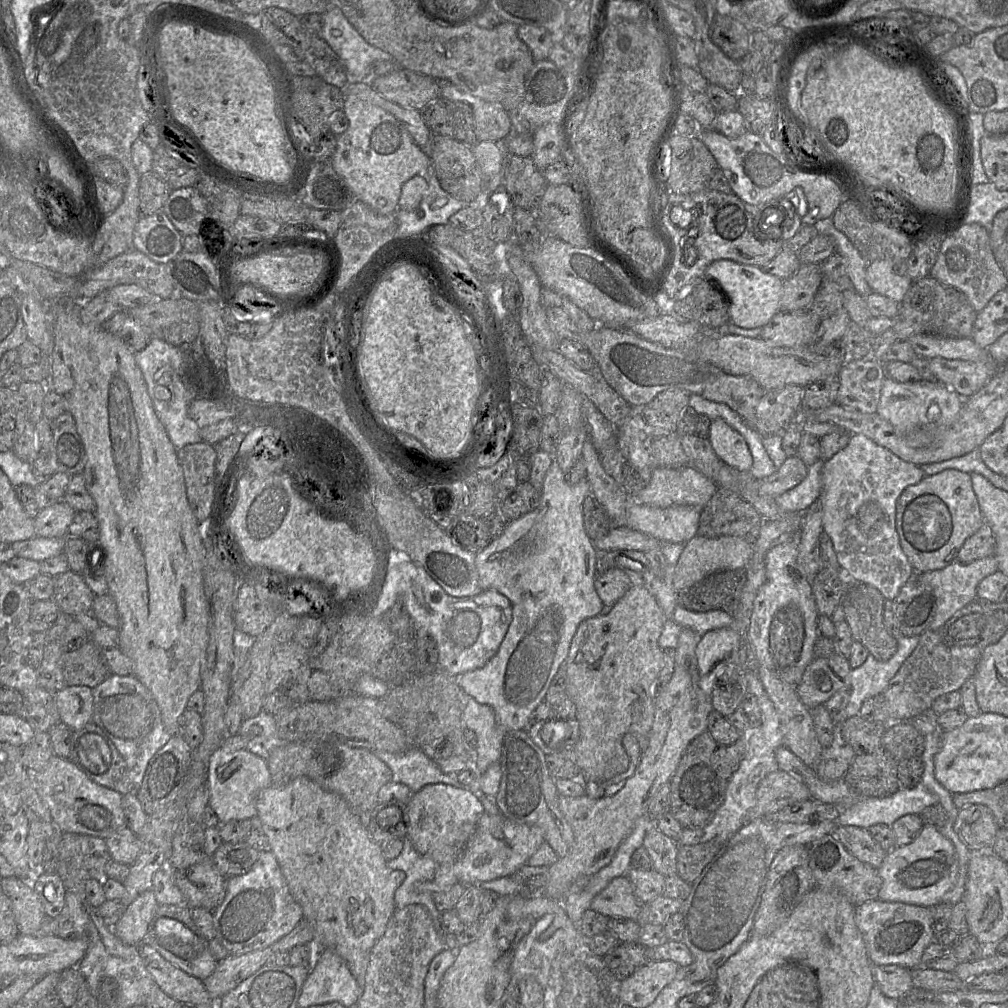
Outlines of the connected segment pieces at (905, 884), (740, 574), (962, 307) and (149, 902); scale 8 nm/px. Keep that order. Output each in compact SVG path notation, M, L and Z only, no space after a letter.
M924 824L911 843L888 851L877 870L882 879L878 899L933 908L955 884L958 859L952 842L935 826Z
M746 568L711 573L679 592L678 605L699 613L720 610L733 617L739 607L746 580Z
M928 275L912 281L910 288L899 304L899 313L895 325L877 336L872 336L872 352L898 341L908 340L911 336L917 334L970 338L976 316L977 312L961 291L943 285Z
M144 891L127 906L113 932L124 944L142 944L158 906L153 891Z

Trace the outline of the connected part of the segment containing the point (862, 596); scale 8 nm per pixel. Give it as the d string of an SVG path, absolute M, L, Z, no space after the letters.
M855 582L846 591L841 606L844 609L845 621L848 623L854 641L862 643L869 654L880 662L888 661L897 651L897 639L888 633L883 620L886 599L875 587Z

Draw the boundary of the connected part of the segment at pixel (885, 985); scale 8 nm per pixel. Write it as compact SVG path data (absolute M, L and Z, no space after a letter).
M872 965L875 984L890 998L901 998L914 990L911 970L898 965Z

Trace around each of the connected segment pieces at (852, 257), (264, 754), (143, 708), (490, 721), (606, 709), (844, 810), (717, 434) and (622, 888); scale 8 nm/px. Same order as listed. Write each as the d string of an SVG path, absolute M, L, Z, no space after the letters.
M830 220L822 224L814 224L818 234L827 234L834 238L836 253L840 254L846 261L846 271L852 281L853 289L863 298L867 298L872 290L866 282L867 262L862 258L858 250L845 234L835 228Z
M263 709L255 717L244 720L238 734L249 738L248 751L265 760L273 749L289 743L278 736L275 715Z
M110 675L92 688L93 715L91 723L98 726L124 758L134 786L134 793L143 781L152 757L172 735L166 730L158 704L150 691L133 675Z
M468 698L462 714L464 727L476 735L474 771L483 774L490 765L500 762L502 742L506 731L498 723L494 710L486 704Z
M632 585L608 614L586 619L578 626L563 665L565 691L576 707L580 729L579 739L572 750L582 784L588 780L605 782L628 769L630 758L622 743L625 734L635 736L642 753L647 749L654 721L656 681L663 665L663 651L658 646L658 639L665 622L665 615L650 591L644 585Z
M920 781L913 788L901 787L891 796L860 798L850 807L840 807L836 823L866 829L875 824L891 826L898 818L919 815L926 807L938 802L938 796Z
M711 420L707 438L718 456L727 466L743 473L749 473L753 458L744 437L724 420Z
M627 876L614 878L591 902L590 908L609 918L639 920L642 905Z

